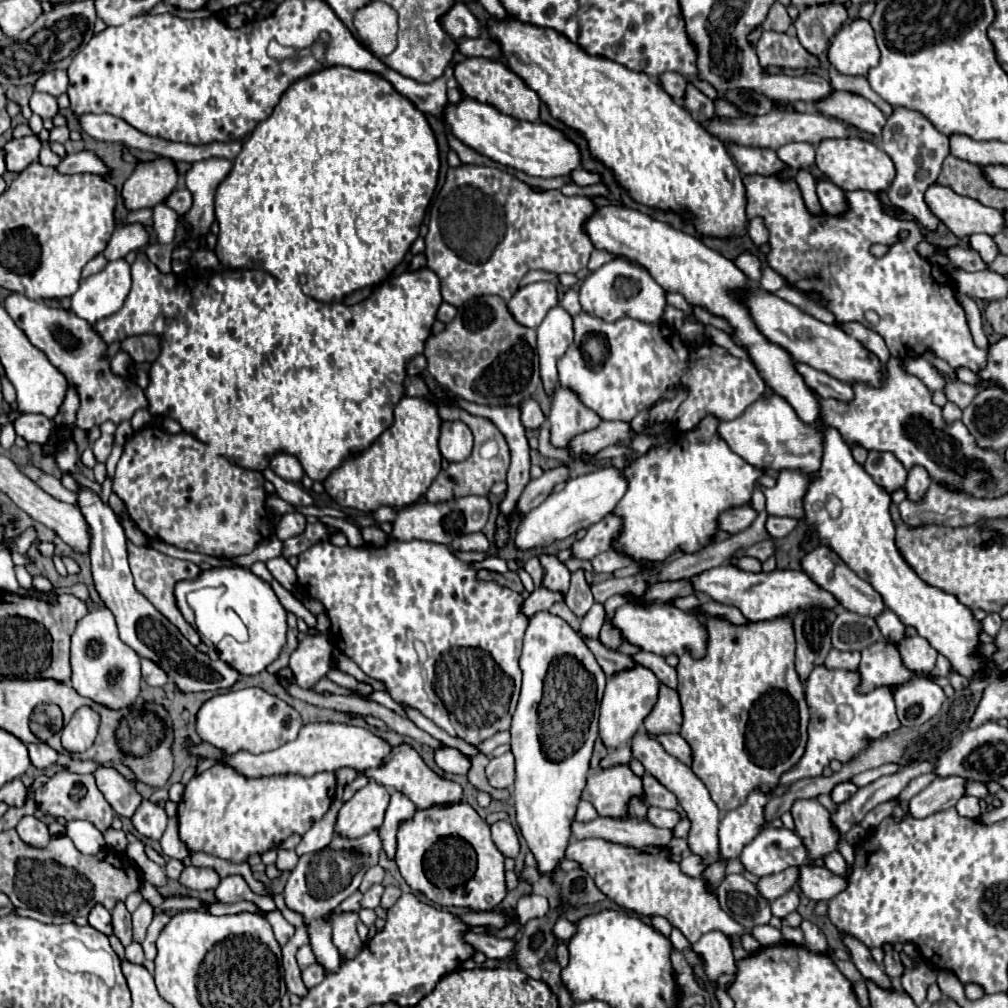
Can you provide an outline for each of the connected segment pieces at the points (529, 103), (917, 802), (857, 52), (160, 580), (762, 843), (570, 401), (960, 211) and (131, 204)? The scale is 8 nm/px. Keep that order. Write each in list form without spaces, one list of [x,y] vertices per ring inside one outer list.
[[[465,58],[463,62],[455,64],[455,80],[463,94],[467,94],[469,98],[475,98],[483,104],[495,106],[499,112],[503,112],[511,118],[527,120],[527,122],[535,122],[539,118],[539,106],[541,106],[539,96],[531,88],[527,88],[527,84],[499,60]]]
[[[935,778],[923,792],[909,800],[909,816],[911,818],[927,818],[935,812],[947,810],[957,804],[957,800],[965,792],[963,778]]]
[[[861,18],[845,24],[829,44],[827,58],[839,74],[867,76],[879,64],[879,48],[871,24]]]
[[[127,542],[127,558],[129,558],[129,568],[131,568],[131,574],[133,574],[133,582],[135,582],[135,588],[167,618],[171,620],[173,626],[177,626],[185,638],[197,646],[201,640],[199,640],[199,634],[195,632],[195,628],[191,628],[191,624],[187,624],[187,620],[181,616],[179,608],[175,606],[175,582],[181,582],[181,580],[191,580],[191,578],[197,578],[201,574],[201,568],[193,562],[187,562],[187,560],[177,560],[177,558],[171,558],[171,556],[165,556],[149,546],[135,546],[133,542]]]
[[[765,828],[743,848],[739,860],[751,874],[769,876],[789,866],[803,866],[807,850],[795,832],[787,828]]]
[[[561,387],[555,391],[547,420],[551,422],[551,444],[555,448],[567,448],[571,438],[601,424],[593,410],[583,406],[571,390]]]
[[[937,182],[927,188],[925,204],[959,238],[977,232],[995,236],[1007,224],[1001,210],[955,194],[949,186],[939,186]]]
[[[159,158],[153,162],[137,164],[133,174],[125,180],[121,198],[129,212],[141,208],[153,208],[161,204],[177,186],[179,174],[173,160]]]

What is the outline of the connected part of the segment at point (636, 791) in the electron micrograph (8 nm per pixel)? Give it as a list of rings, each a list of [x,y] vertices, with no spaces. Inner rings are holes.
[[[615,766],[589,774],[587,786],[581,794],[583,800],[591,802],[599,816],[625,818],[627,804],[631,798],[643,798],[643,784],[629,766]]]

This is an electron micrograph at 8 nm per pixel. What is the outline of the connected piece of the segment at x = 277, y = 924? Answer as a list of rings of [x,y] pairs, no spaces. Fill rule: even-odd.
[[[279,910],[269,912],[269,914],[267,914],[267,922],[273,926],[273,932],[275,932],[275,938],[277,938],[279,946],[285,946],[287,940],[293,936],[295,928],[293,928],[293,926],[291,926],[283,916],[281,916]]]

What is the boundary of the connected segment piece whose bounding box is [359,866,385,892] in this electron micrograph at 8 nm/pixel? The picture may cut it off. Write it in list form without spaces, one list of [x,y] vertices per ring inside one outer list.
[[[373,866],[373,868],[369,868],[367,872],[365,872],[365,876],[363,876],[363,882],[361,882],[361,886],[359,886],[359,892],[365,892],[371,884],[375,884],[375,882],[383,882],[383,876],[385,876],[385,870],[381,868],[381,866]]]

